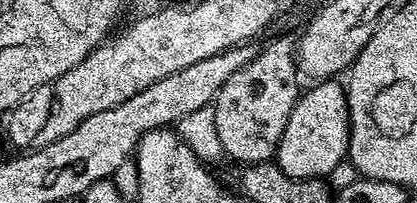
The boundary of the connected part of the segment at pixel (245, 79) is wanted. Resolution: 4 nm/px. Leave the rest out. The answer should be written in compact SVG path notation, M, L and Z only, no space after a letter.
M277 37L270 45L258 48L253 57L217 92L212 102L215 131L219 131L222 154L242 166L269 163L277 156L283 127L299 96L297 59L294 38Z

